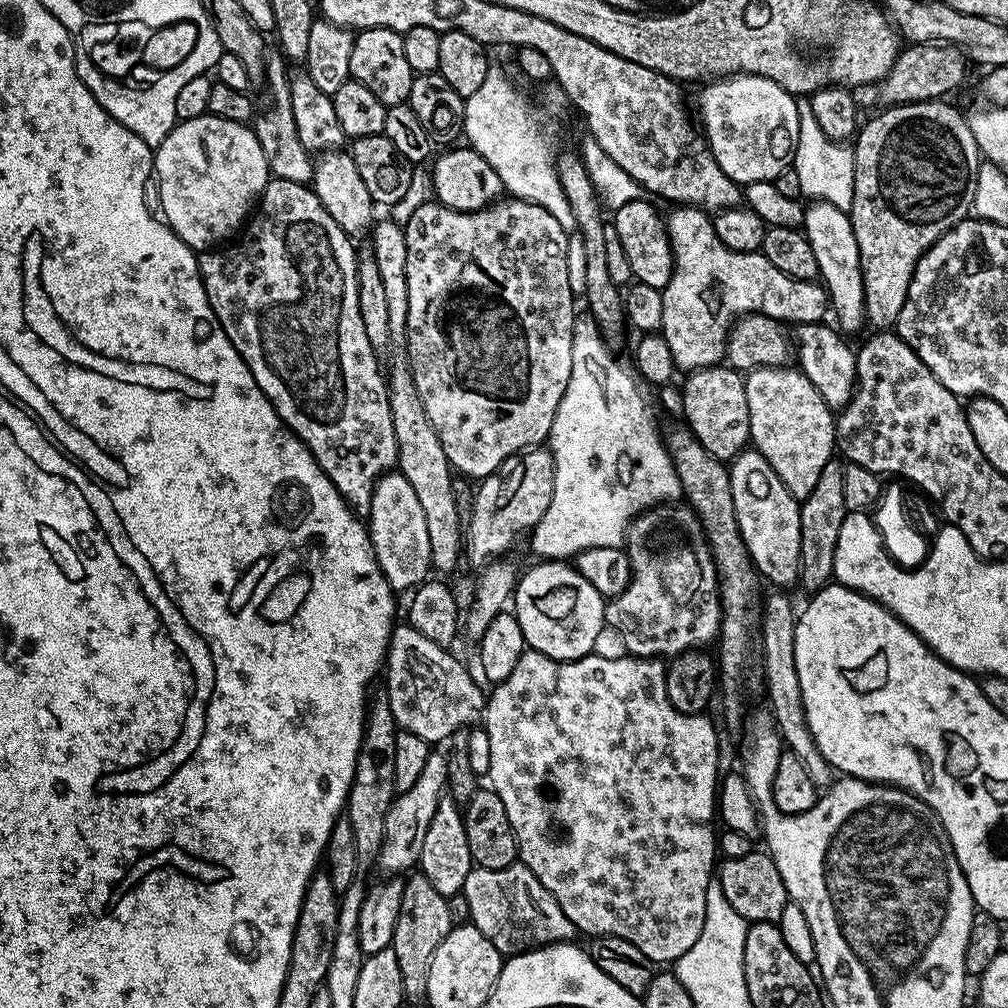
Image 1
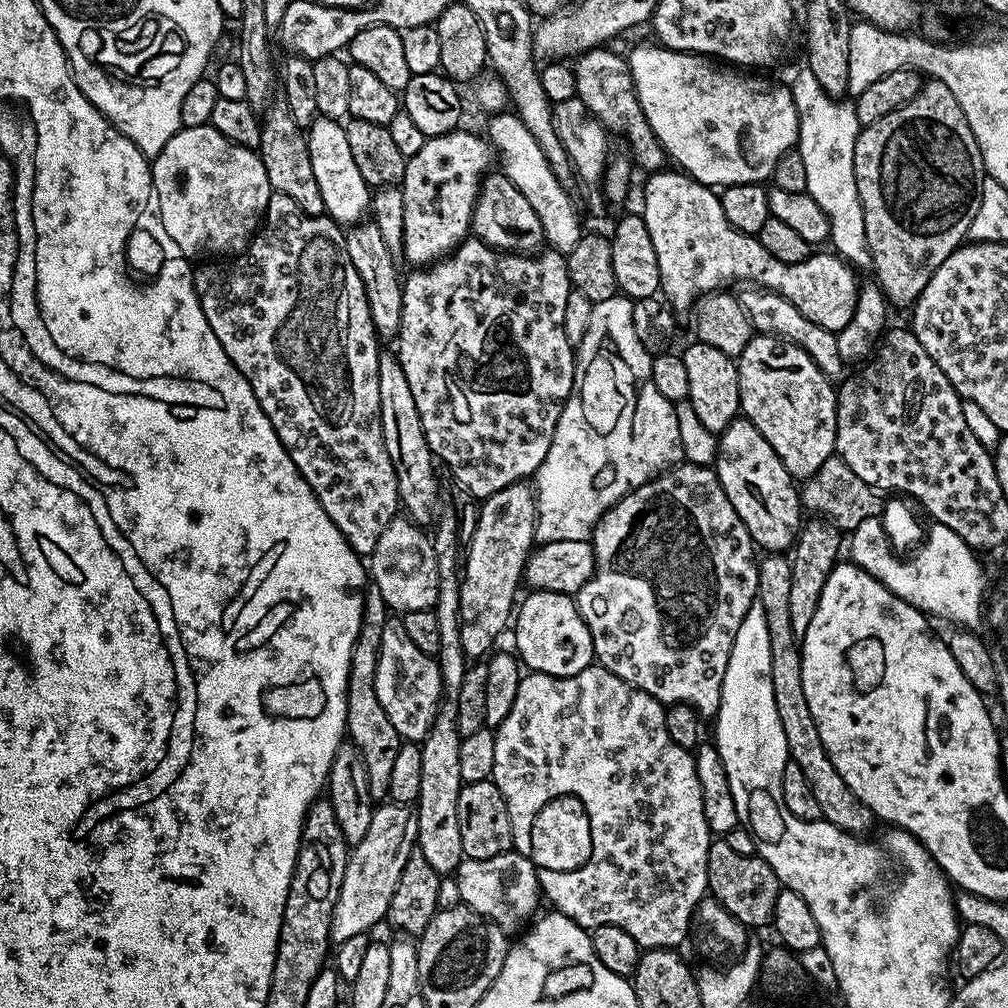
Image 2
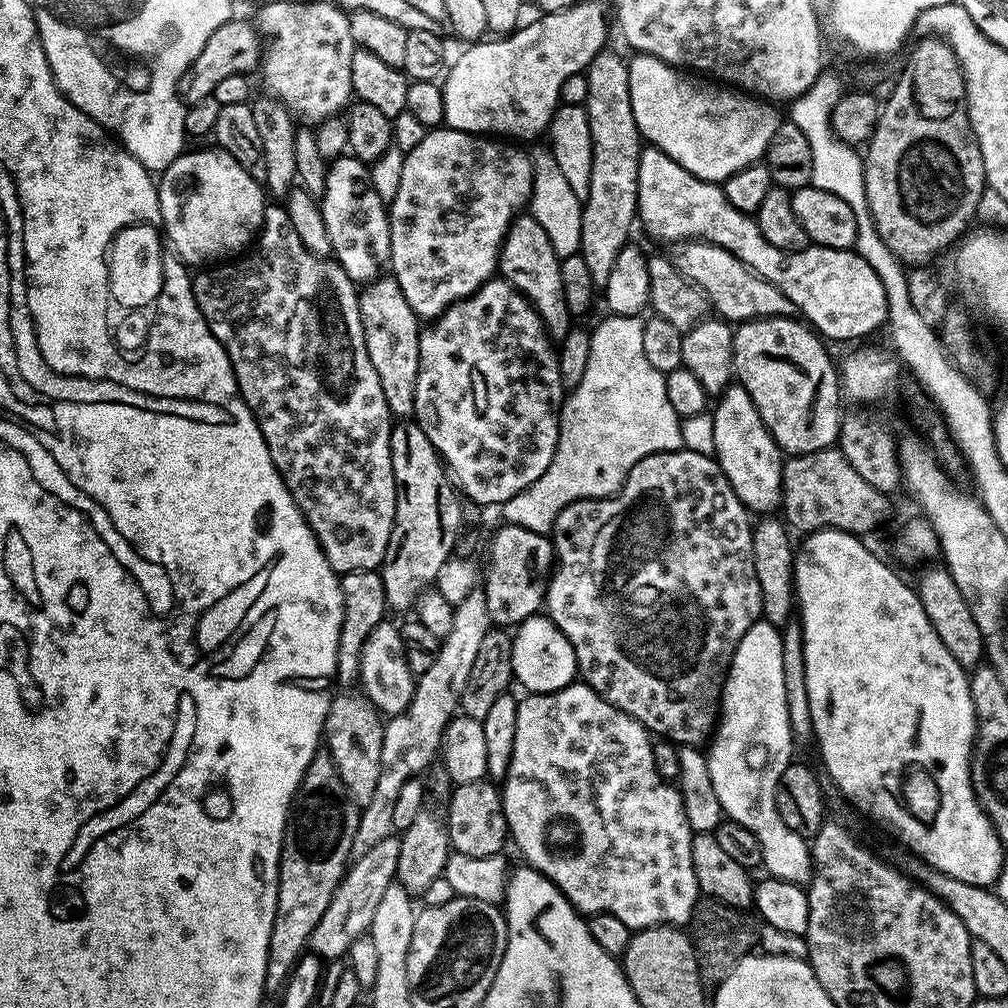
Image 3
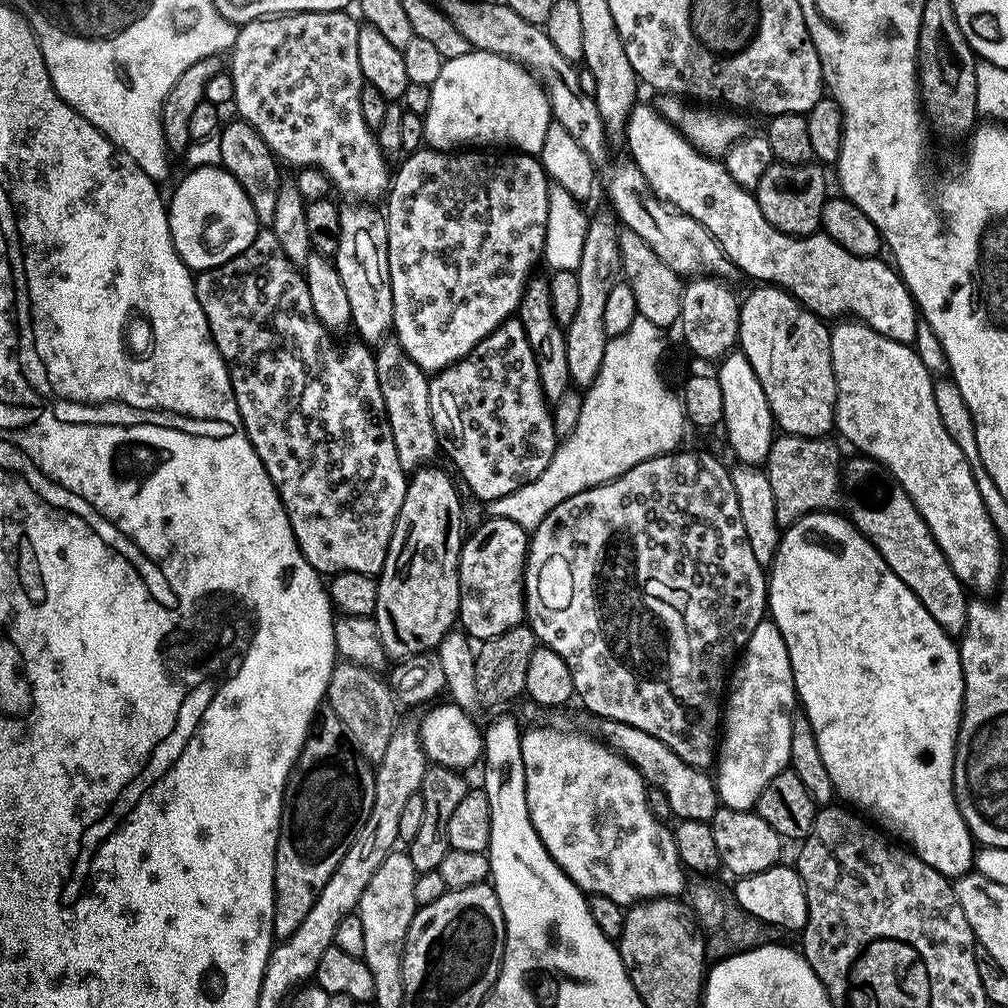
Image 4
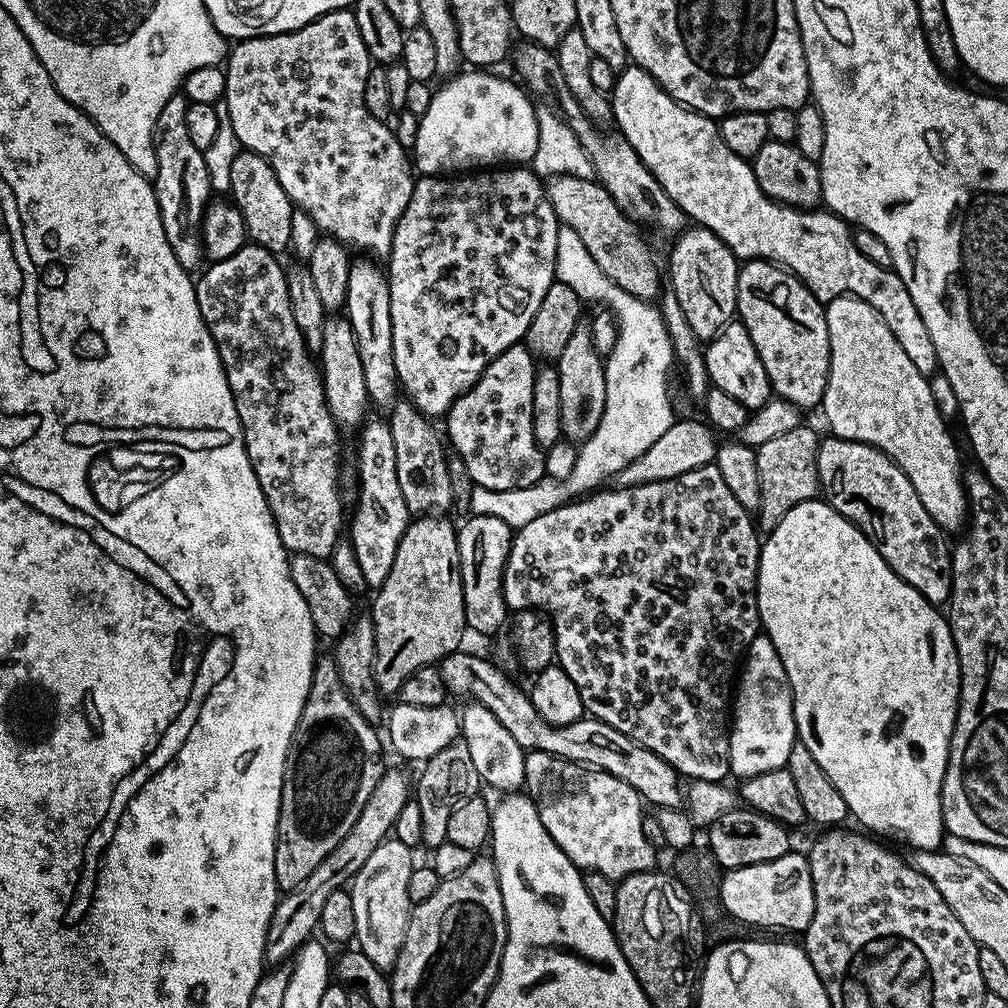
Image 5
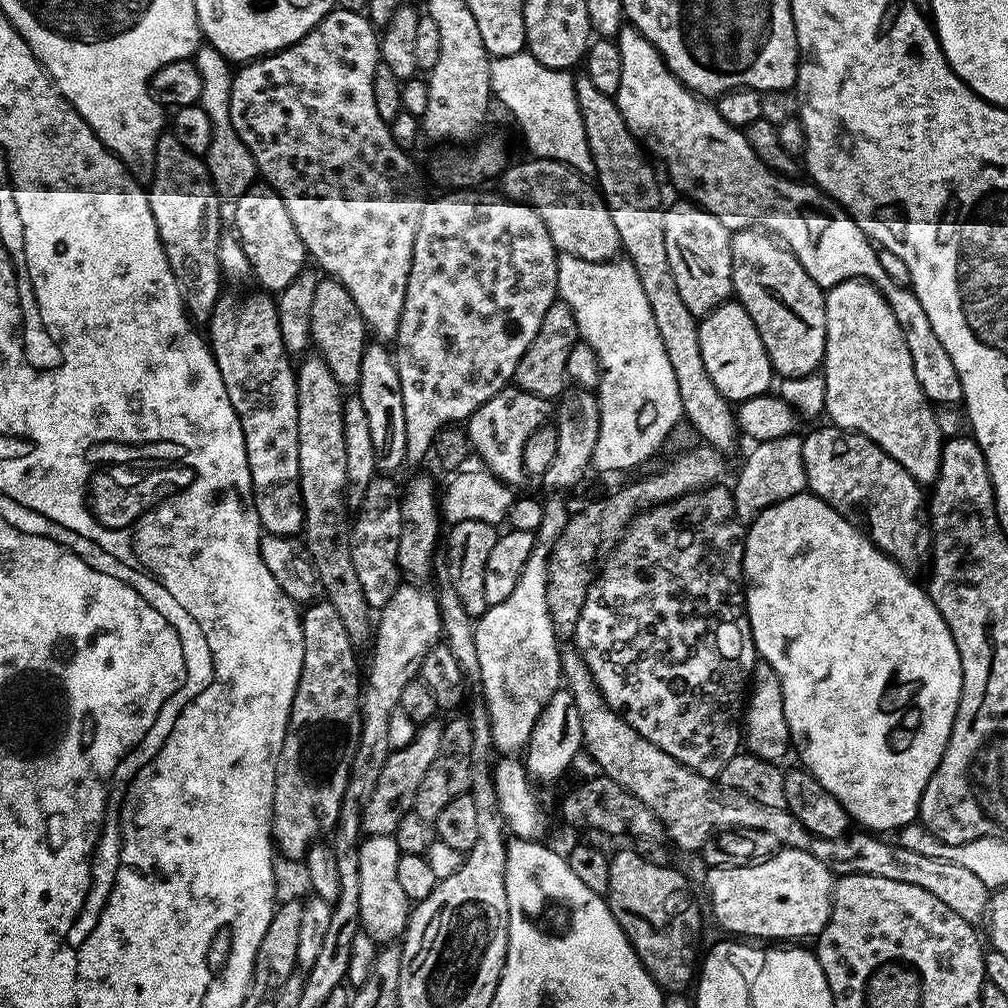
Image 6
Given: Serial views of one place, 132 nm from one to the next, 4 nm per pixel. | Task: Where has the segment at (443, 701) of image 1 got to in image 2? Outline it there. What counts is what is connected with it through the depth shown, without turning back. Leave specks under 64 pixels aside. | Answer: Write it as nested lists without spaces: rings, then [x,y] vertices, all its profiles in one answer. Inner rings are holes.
[[[390,616],[383,626],[378,670],[375,671],[375,689],[378,702],[381,703],[382,710],[389,715],[401,741],[423,743],[443,703],[441,668],[435,657],[414,645],[410,636],[406,634],[401,617]]]

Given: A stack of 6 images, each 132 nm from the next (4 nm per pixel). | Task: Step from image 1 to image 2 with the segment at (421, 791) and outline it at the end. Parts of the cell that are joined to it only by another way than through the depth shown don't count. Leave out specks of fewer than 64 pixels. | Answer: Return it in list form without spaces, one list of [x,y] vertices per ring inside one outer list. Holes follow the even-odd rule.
[[[384,802],[373,809],[365,837],[349,851],[342,889],[331,916],[329,939],[335,945],[356,934],[367,933],[374,924],[387,917],[390,899],[406,866],[406,858],[415,849],[417,830],[418,818],[413,805]]]

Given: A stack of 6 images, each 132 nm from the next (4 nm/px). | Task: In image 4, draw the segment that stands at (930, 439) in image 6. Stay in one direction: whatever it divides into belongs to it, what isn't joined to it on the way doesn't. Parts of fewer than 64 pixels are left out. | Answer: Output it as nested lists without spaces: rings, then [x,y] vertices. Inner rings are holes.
[[[855,318],[837,324],[840,325],[831,329],[830,338],[830,358],[836,379],[835,431],[840,431],[856,447],[857,453],[880,463],[900,483],[902,490],[906,490],[918,514],[922,514],[926,526],[930,526],[934,542],[938,542],[942,554],[946,554],[950,570],[954,570],[965,589],[976,594],[995,593],[1002,580],[1000,571],[1004,568],[1004,556],[1000,553],[1002,541],[990,522],[990,514],[986,514],[966,454],[958,450],[958,442],[954,442],[954,438],[946,434],[946,426],[942,426],[938,402],[934,402],[933,375],[923,365],[915,347],[886,338],[867,322]]]

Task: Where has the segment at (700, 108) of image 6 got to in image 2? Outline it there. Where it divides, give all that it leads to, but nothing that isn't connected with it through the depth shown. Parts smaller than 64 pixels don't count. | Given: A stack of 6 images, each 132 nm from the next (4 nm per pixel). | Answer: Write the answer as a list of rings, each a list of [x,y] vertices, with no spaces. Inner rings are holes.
[[[661,170],[653,172],[647,177],[648,181],[644,184],[644,209],[642,215],[646,222],[646,230],[650,230],[650,242],[654,242],[654,255],[658,258],[658,274],[660,275],[660,292],[663,299],[672,307],[672,311],[677,314],[687,313],[695,304],[699,296],[703,296],[705,292],[714,292],[717,290],[727,289],[728,284],[732,284],[735,280],[744,280],[740,282],[747,282],[752,286],[759,286],[761,288],[769,288],[772,292],[782,294],[782,298],[786,298],[786,302],[794,302],[794,306],[798,306],[798,310],[802,310],[802,314],[806,314],[806,318],[810,318],[810,322],[818,322],[818,326],[822,326],[826,330],[838,333],[846,326],[846,322],[850,322],[850,318],[854,318],[854,306],[856,305],[856,298],[858,295],[858,279],[857,273],[854,271],[851,264],[840,259],[839,256],[833,254],[831,251],[807,256],[802,262],[778,262],[778,258],[774,258],[774,254],[770,254],[770,250],[766,250],[766,246],[762,246],[760,239],[754,236],[747,236],[744,232],[734,230],[734,226],[730,226],[730,222],[726,222],[726,214],[722,211],[722,202],[719,195],[709,185],[699,184],[697,180],[692,179],[691,176],[685,174],[680,170],[672,170],[676,172],[668,172],[669,170]]]

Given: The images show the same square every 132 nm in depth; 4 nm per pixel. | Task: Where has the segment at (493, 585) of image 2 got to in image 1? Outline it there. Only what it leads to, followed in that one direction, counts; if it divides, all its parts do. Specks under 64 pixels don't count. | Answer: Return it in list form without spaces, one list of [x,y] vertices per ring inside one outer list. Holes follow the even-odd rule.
[[[537,446],[527,449],[518,456],[506,458],[499,472],[491,472],[479,481],[480,489],[472,500],[472,517],[466,520],[466,556],[477,566],[500,558],[520,535],[531,533],[546,514],[546,506],[550,506],[550,498],[554,498],[554,458],[547,447]]]

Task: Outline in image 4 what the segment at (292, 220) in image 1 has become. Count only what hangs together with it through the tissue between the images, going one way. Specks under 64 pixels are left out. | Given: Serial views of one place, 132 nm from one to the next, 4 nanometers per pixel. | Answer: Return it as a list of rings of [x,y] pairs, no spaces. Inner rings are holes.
[[[271,230],[257,231],[254,242],[242,254],[230,258],[217,268],[211,268],[195,277],[198,302],[202,306],[202,314],[206,314],[206,322],[210,326],[210,334],[216,348],[222,354],[224,364],[228,367],[228,377],[232,383],[232,393],[240,411],[246,434],[258,454],[262,458],[262,466],[266,466],[266,474],[274,482],[280,495],[282,506],[290,518],[290,526],[294,530],[294,538],[310,566],[321,574],[337,572],[357,572],[373,578],[379,577],[382,566],[386,562],[386,554],[390,546],[392,531],[396,525],[398,514],[402,510],[402,502],[406,498],[409,477],[404,467],[398,462],[398,450],[394,450],[394,438],[390,434],[390,426],[386,418],[386,410],[382,402],[382,390],[378,390],[378,374],[373,349],[363,342],[348,344],[344,353],[336,349],[336,344],[328,329],[318,322],[314,314],[314,306],[310,306],[310,290],[304,281],[303,271],[286,258],[282,246],[278,246],[278,238]]]

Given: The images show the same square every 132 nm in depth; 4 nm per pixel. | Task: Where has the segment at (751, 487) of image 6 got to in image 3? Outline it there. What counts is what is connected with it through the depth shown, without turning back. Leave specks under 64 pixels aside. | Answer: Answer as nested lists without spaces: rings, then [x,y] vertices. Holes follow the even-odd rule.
[[[839,447],[823,448],[817,452],[807,452],[801,456],[789,455],[784,462],[784,473],[782,474],[782,490],[784,499],[782,501],[782,516],[789,529],[801,528],[804,534],[815,534],[822,528],[836,528],[842,534],[851,534],[857,538],[863,537],[863,532],[872,532],[888,516],[892,504],[885,493],[879,492],[846,458]]]

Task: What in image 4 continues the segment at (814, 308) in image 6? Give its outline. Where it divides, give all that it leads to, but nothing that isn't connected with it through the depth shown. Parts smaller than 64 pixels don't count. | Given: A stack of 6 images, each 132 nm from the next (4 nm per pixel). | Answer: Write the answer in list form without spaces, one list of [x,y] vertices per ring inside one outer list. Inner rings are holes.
[[[756,286],[748,297],[743,297],[740,305],[739,351],[754,366],[754,374],[758,374],[762,390],[766,390],[775,427],[789,436],[824,438],[833,431],[836,422],[836,379],[830,358],[832,333],[829,325],[824,324],[827,323],[796,301],[791,292],[775,286]]]

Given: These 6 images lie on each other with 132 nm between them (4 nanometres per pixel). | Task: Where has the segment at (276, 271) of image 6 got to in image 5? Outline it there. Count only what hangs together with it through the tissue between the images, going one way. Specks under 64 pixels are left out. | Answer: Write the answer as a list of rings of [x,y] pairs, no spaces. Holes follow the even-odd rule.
[[[240,150],[231,163],[228,192],[231,203],[235,204],[242,214],[247,239],[273,254],[287,253],[291,242],[291,216],[294,205],[286,190],[282,190],[282,182],[278,182],[278,174],[274,174],[270,162],[258,154]]]

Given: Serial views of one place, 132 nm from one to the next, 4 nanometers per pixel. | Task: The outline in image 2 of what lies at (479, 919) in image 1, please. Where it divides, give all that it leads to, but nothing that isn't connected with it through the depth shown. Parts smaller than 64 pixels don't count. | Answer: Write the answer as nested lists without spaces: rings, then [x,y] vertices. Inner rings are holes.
[[[513,850],[485,860],[466,858],[456,868],[454,877],[463,907],[474,909],[490,923],[499,926],[505,934],[513,934],[512,932],[516,931],[519,933],[537,915],[536,907],[539,906],[540,900],[542,904],[536,869],[536,865],[527,856]]]

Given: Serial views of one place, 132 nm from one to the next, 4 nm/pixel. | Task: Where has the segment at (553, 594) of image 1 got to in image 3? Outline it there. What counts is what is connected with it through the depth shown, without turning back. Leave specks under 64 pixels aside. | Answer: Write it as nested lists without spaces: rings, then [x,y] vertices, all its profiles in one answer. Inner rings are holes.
[[[537,614],[515,625],[512,636],[512,675],[528,694],[557,692],[577,679],[574,646],[547,615]]]

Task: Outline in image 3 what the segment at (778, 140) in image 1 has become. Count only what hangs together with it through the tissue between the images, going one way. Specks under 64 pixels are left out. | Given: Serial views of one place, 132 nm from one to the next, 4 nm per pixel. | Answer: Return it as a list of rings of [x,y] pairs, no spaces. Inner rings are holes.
[[[636,54],[631,58],[627,61],[630,106],[634,106],[640,135],[649,145],[662,149],[678,166],[709,182],[722,182],[730,174],[763,161],[770,138],[782,122],[775,103],[697,78],[653,56]]]

